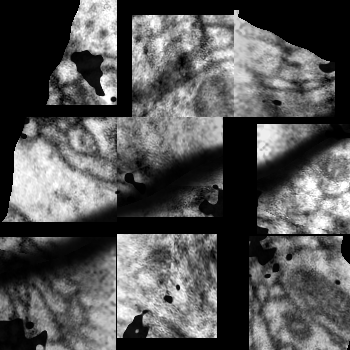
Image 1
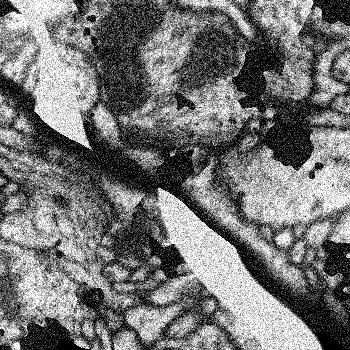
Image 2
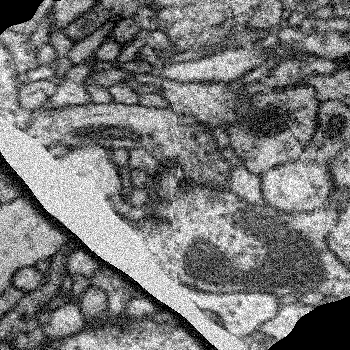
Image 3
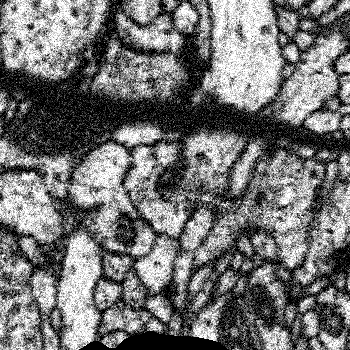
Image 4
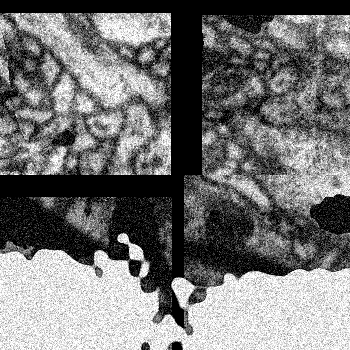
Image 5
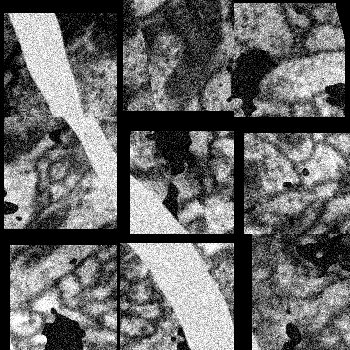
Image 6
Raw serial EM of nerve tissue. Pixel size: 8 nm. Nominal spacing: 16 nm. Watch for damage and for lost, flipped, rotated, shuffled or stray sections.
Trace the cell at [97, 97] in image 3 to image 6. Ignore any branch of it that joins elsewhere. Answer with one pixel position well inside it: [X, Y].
[68, 287]

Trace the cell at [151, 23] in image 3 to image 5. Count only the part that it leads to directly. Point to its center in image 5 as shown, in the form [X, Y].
[0, 146]

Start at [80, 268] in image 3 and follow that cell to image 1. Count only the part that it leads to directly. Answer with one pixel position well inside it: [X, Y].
[79, 139]

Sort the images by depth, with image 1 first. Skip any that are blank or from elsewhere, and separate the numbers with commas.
1, 2, 4, 5, 6, 3

